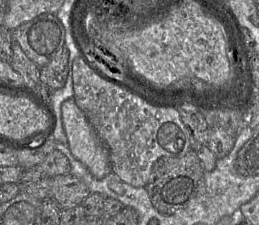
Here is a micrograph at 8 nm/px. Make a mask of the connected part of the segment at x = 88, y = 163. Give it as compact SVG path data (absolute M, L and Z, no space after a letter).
M74 98L61 106L63 127L68 147L96 179L103 179L112 172L109 149L89 123L86 115L76 105Z

